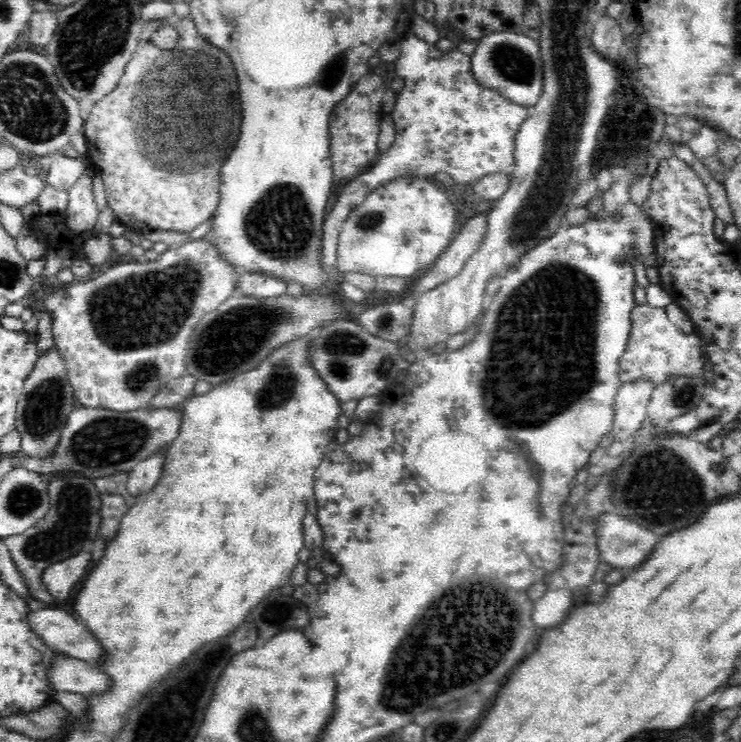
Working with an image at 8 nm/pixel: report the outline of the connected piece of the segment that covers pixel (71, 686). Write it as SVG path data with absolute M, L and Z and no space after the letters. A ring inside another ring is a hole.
M57 654L48 668L48 683L57 691L79 692L90 696L110 690L112 678L98 666Z

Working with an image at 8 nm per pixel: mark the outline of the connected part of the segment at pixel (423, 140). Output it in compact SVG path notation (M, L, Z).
M411 31L402 36L399 42L401 54L394 62L395 72L397 77L404 80L405 86L403 92L397 95L397 103L390 113L396 129L395 141L390 149L380 156L378 162L349 180L330 213L325 215L320 261L328 274L335 271L338 240L344 222L372 190L384 186L389 180L403 176L424 176L433 179L436 173L446 173L451 175L454 182L465 185L474 184L483 176L492 173L504 172L510 175L515 168L516 136L530 109L514 104L498 92L481 86L472 72L471 56L452 49L441 58L430 58L430 46Z

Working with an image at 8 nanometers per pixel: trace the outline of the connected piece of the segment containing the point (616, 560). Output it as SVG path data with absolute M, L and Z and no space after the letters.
M616 513L600 514L596 529L602 561L616 568L636 568L652 553L658 536Z

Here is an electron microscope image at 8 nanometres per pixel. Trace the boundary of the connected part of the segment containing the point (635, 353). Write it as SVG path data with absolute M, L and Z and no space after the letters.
M648 304L634 306L632 330L626 352L620 356L618 376L622 383L647 380L655 386L673 377L704 376L706 361L700 353L702 343L696 334L685 335L666 317L664 308Z

